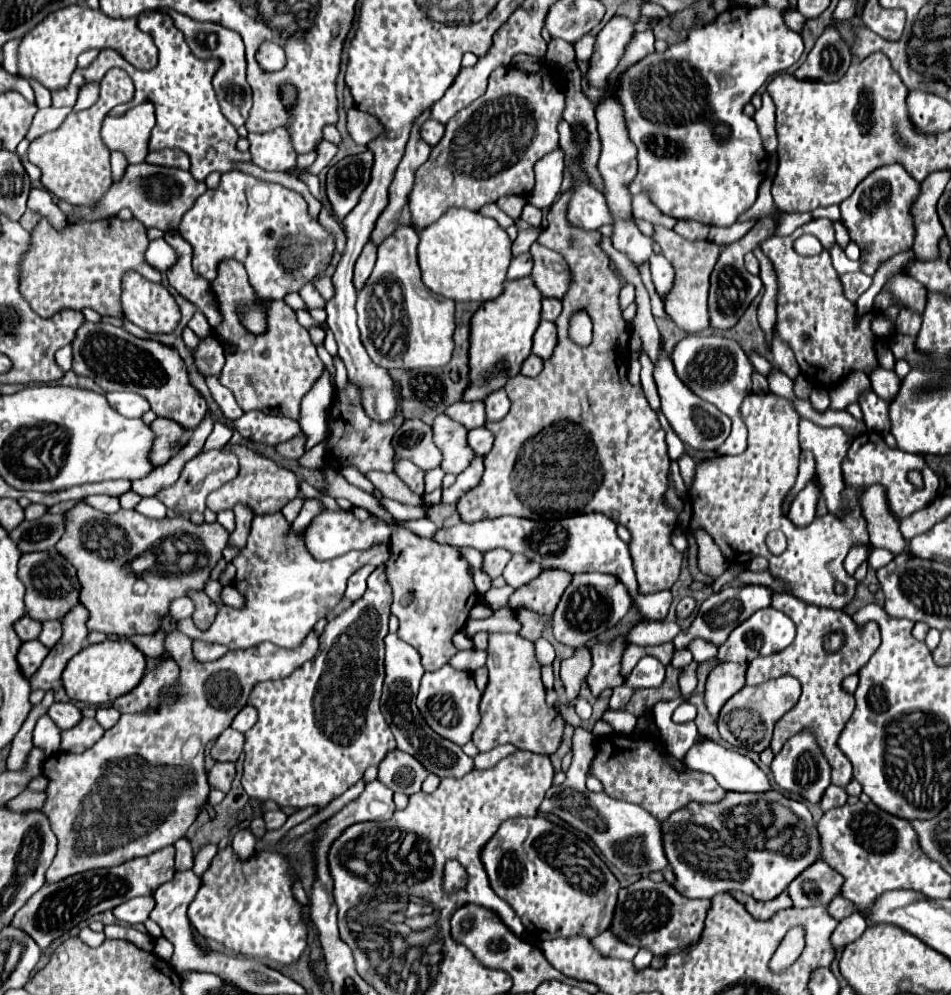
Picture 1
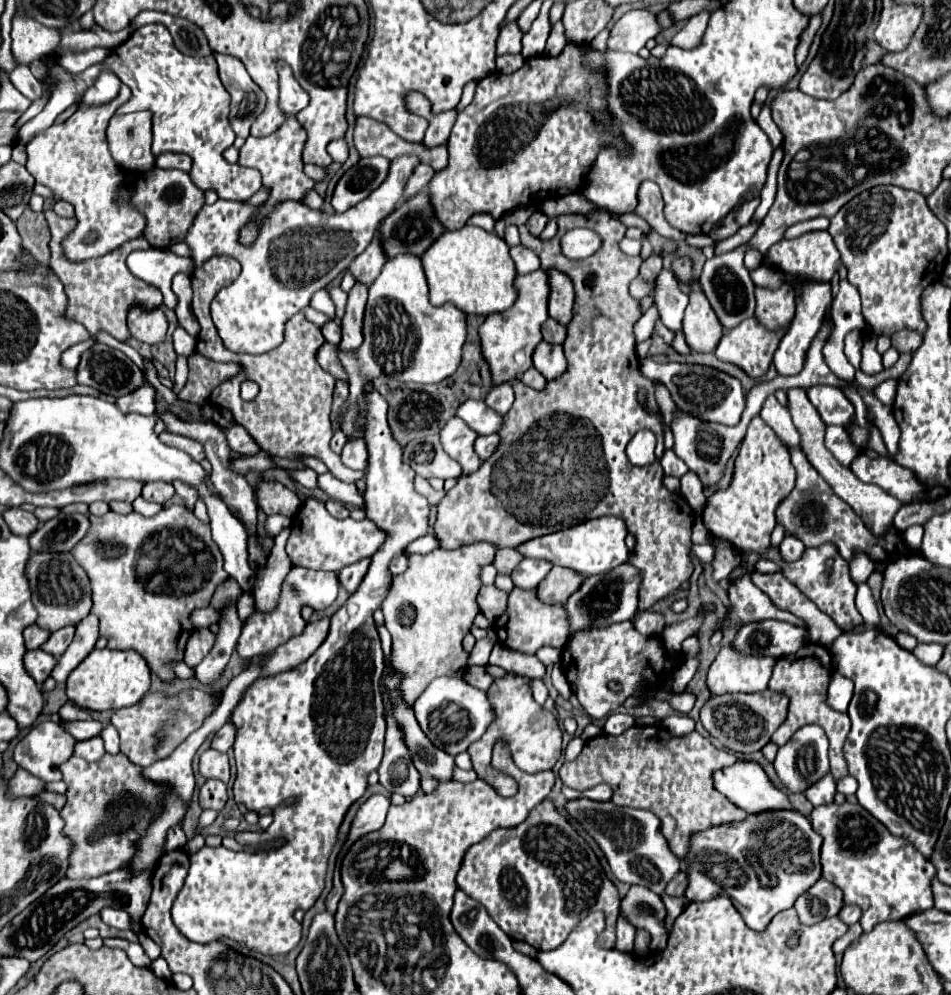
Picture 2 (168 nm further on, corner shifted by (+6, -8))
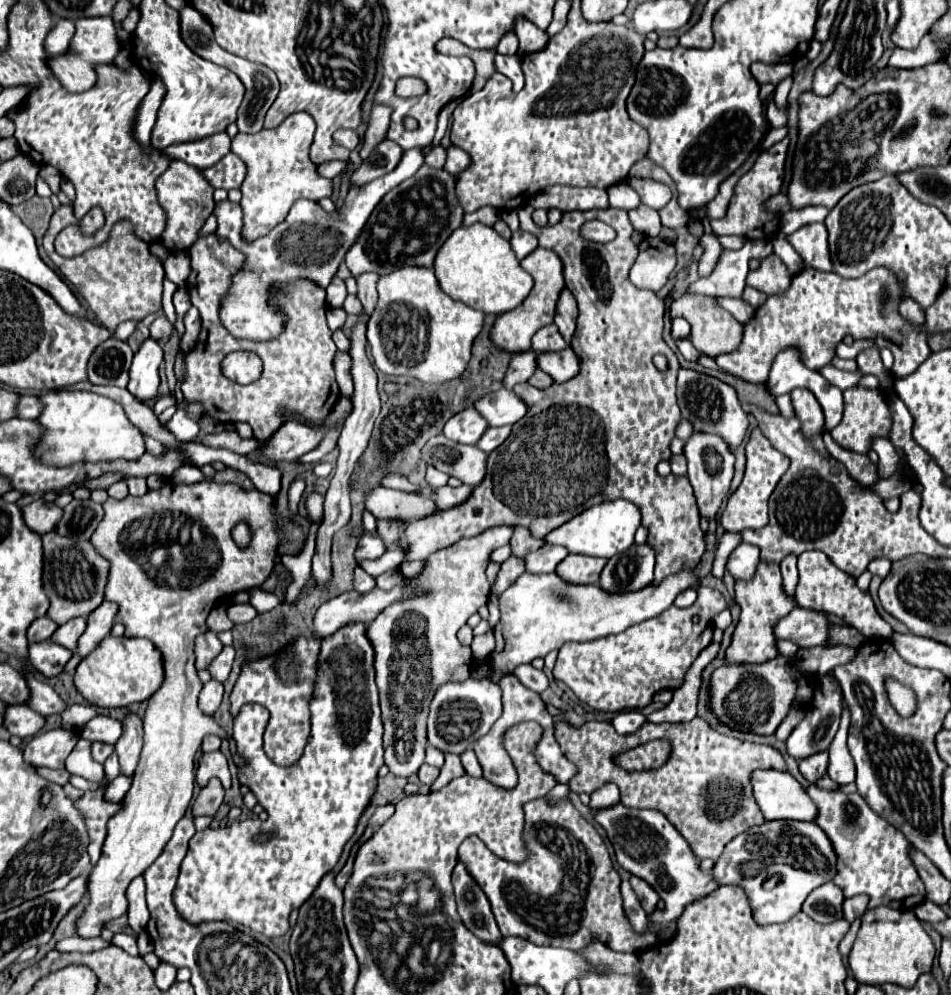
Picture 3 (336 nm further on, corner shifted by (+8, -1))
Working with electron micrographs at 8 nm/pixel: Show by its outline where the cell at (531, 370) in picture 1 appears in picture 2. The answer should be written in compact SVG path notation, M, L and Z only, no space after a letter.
M529 368L529 370L523 374L521 382L523 382L525 386L529 386L529 388L535 388L535 390L543 390L545 384L547 384L547 380L545 380L535 368Z

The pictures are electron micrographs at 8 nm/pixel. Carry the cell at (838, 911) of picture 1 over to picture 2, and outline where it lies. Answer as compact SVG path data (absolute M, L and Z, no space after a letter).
M843 906L839 912L839 920L845 924L855 924L861 918L861 908L859 906Z

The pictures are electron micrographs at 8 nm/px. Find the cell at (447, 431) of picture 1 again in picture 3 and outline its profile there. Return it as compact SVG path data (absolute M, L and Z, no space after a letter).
M467 407L461 413L453 415L447 423L445 423L445 437L453 439L457 443L465 443L465 445L475 445L481 435L485 433L485 429L489 427L489 423L479 415L479 411L475 407Z

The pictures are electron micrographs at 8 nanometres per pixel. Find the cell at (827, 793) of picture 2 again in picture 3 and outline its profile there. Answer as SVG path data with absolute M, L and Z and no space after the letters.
M819 751L799 761L799 771L809 783L815 783L827 771L827 751Z

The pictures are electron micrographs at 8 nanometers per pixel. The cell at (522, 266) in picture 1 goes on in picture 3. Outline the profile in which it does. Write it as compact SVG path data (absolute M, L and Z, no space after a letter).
M515 231L511 237L511 247L517 255L517 259L527 257L533 249L537 249L537 237L533 233L525 233L525 231Z

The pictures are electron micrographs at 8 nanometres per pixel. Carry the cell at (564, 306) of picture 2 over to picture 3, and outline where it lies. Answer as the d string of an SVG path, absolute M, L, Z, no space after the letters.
M565 289L559 297L555 325L557 325L559 333L563 335L563 339L567 343L571 343L571 337L573 337L575 327L577 327L577 301L575 301L573 293L569 293L569 289Z

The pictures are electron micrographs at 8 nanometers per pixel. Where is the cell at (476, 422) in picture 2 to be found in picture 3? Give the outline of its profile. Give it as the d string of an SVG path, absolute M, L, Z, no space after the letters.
M501 389L497 393L491 393L489 397L481 397L475 407L493 427L513 425L527 413L527 405L509 389Z

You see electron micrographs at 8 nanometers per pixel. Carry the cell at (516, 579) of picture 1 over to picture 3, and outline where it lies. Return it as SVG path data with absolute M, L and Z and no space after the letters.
M545 545L525 557L529 573L551 573L555 567L569 555L569 551L561 545Z

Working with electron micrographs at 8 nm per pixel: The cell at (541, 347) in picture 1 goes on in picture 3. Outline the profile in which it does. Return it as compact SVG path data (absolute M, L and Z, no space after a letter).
M571 347L563 349L561 353L549 353L545 357L541 357L541 353L537 353L537 363L539 367L549 373L553 377L555 383L565 383L569 379L573 379L579 373L579 357L573 353Z

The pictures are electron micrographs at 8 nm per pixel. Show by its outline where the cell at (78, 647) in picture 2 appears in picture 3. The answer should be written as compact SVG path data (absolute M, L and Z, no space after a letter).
M103 601L89 617L89 625L85 629L85 633L81 635L81 641L79 641L79 647L77 647L77 653L81 657L89 655L103 637L109 635L113 623L115 623L115 615L117 615L117 603L111 603L111 601Z

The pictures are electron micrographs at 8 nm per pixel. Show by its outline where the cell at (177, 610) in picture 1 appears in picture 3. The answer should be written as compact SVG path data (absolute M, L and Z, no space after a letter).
M247 603L247 605L231 605L229 607L229 617L235 623L247 623L257 617L257 611Z

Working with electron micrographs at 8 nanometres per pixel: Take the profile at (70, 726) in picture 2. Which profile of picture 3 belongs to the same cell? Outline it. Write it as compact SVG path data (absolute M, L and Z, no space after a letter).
M97 715L95 719L91 719L91 721L81 729L81 737L89 739L89 741L109 743L109 745L115 745L121 735L123 735L123 725L121 725L121 721L111 719L111 717L105 717L105 715Z

